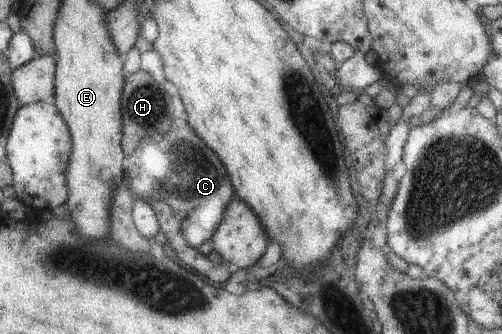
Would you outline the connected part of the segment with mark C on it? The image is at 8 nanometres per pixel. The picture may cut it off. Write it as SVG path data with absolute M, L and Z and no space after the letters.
M172 119L172 126L166 134L152 134L144 136L134 147L134 152L124 158L124 184L137 198L154 198L165 202L171 210L182 214L180 228L186 244L195 249L205 240L212 239L213 232L218 222L224 216L226 204L235 197L228 173L224 165L200 137L192 130L192 127L183 119Z

